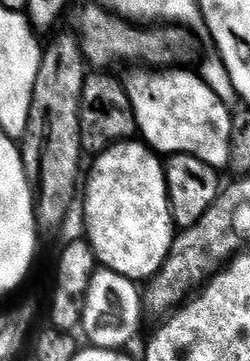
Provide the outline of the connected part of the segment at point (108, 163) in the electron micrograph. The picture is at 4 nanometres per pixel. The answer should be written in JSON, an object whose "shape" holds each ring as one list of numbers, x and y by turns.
{"shape":[[133,138,131,140,122,140,119,144,113,144,111,148,107,148,105,152,99,153,95,157,96,165,92,168,92,173,87,173,86,183,82,188,82,204,84,200,84,228,88,245,94,250,97,261,105,269,116,271,120,275,135,282,147,282,152,279,152,275,166,262,166,258,172,249,172,241,178,235,178,229,175,222,172,221,172,211,170,210,170,202,168,201,168,187,166,186,166,174,164,173,164,160,161,159,156,152,148,146,148,144,141,142,139,139]]}

